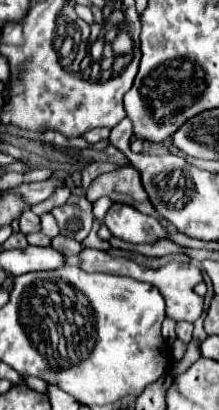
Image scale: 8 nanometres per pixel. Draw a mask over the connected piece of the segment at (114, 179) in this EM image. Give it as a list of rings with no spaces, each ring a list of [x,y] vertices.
[[[124,165],[112,173],[104,173],[92,181],[92,185],[86,189],[86,199],[96,201],[100,197],[110,197],[114,203],[126,203],[136,207],[138,211],[152,215],[160,219],[158,211],[148,199],[148,193],[142,187],[140,173],[132,165]]]

